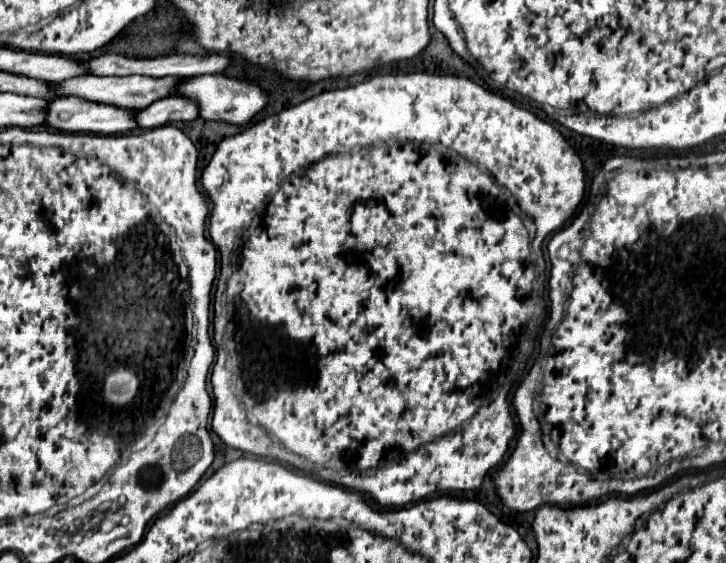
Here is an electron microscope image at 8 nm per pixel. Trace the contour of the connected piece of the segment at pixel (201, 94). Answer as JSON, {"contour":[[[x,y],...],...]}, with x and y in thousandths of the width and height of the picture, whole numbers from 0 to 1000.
{"contour":[[[278,133],[253,144],[242,165],[267,176],[275,187],[275,208],[284,215],[311,215],[320,222],[339,222],[369,187],[369,165],[353,147],[320,140],[311,133]]]}

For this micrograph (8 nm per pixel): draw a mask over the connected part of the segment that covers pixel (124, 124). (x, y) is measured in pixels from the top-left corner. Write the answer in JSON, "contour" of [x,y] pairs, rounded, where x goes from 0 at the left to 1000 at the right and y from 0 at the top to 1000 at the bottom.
{"contour":[[[88,172],[69,183],[63,201],[63,222],[69,229],[94,233],[94,236],[129,236],[129,240],[168,240],[185,233],[187,222],[187,197],[165,194],[157,187],[127,183],[113,172]]]}

